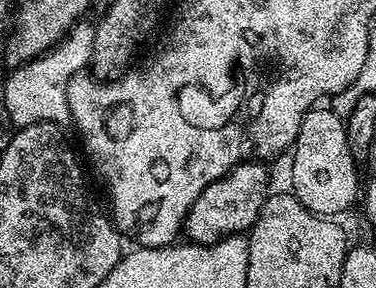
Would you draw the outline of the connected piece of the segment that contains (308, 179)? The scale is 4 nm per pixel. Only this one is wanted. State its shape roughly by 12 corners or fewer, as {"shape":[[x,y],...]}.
{"shape":[[305,114],[290,190],[329,218],[353,204],[357,163],[345,121]]}

